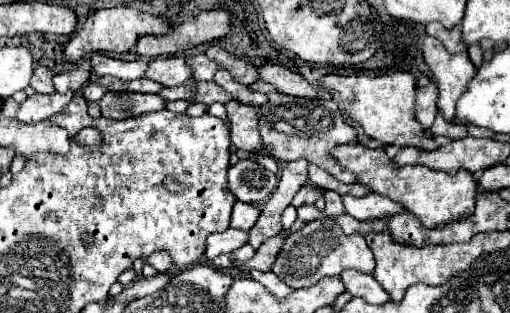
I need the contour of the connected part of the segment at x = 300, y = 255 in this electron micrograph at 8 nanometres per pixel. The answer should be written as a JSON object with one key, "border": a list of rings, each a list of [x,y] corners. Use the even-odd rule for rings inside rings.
{"border":[[[315,219],[301,231],[289,235],[277,257],[273,273],[293,289],[311,287],[327,275],[339,275],[345,269],[357,269],[361,273],[373,273],[375,259],[361,233],[345,235],[333,219]]]}

